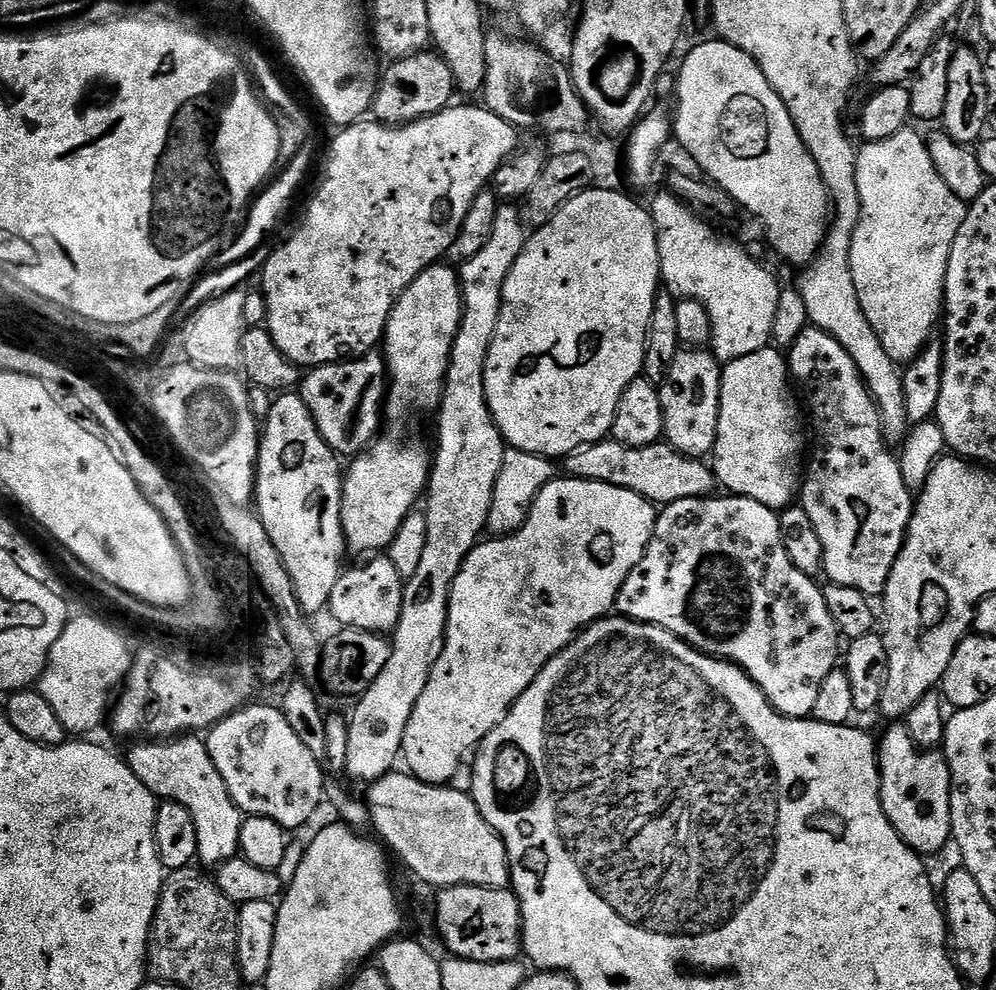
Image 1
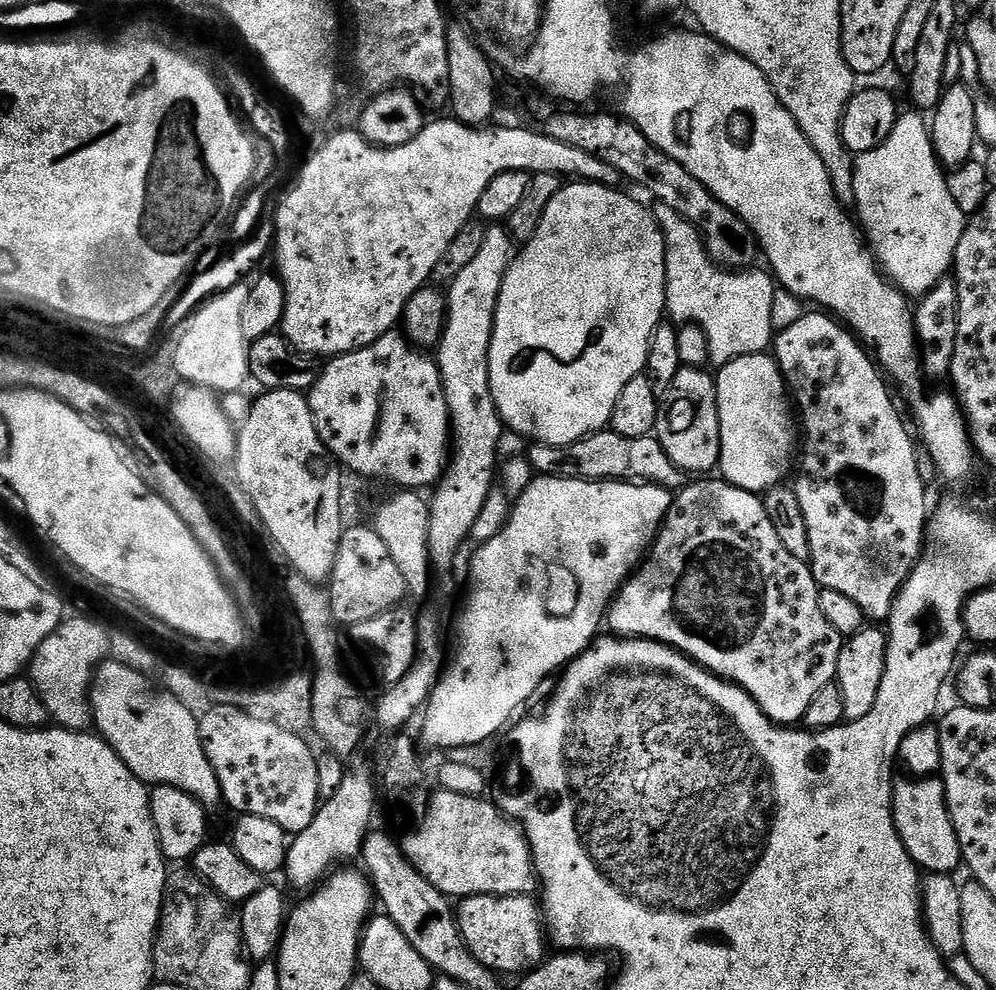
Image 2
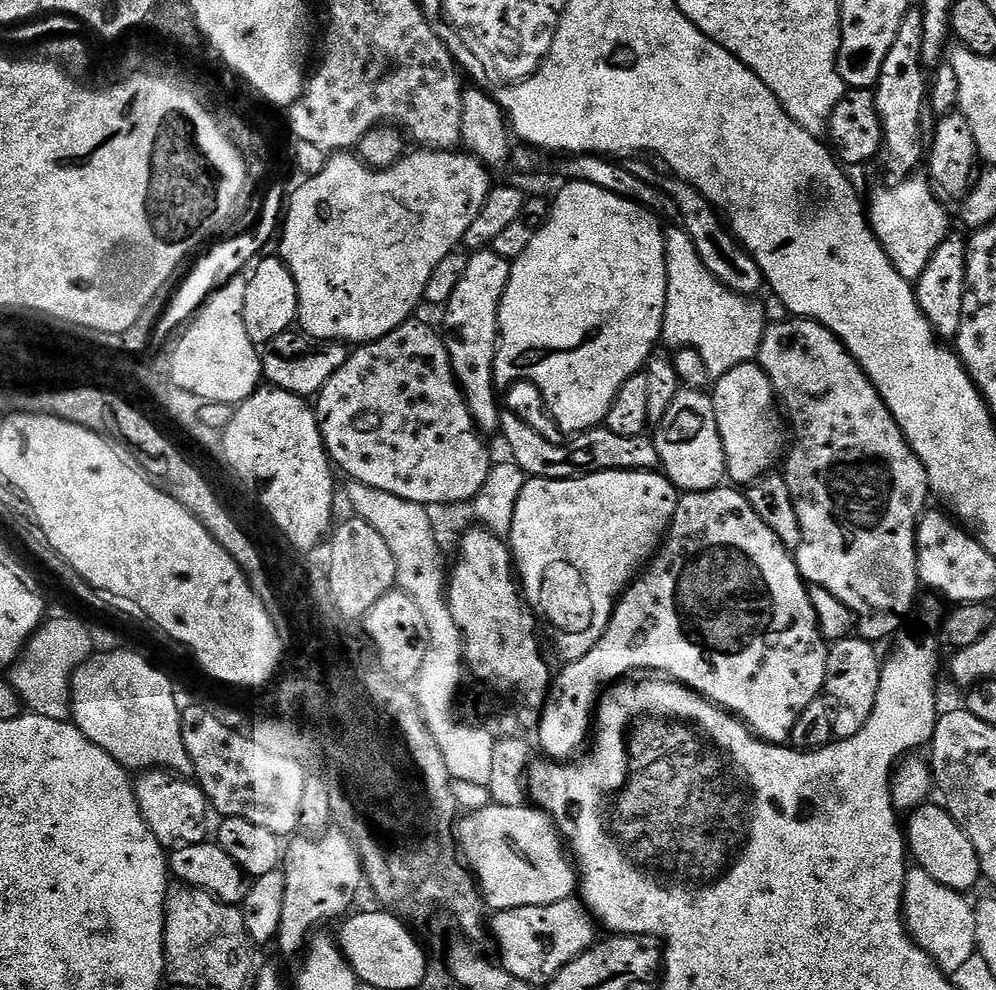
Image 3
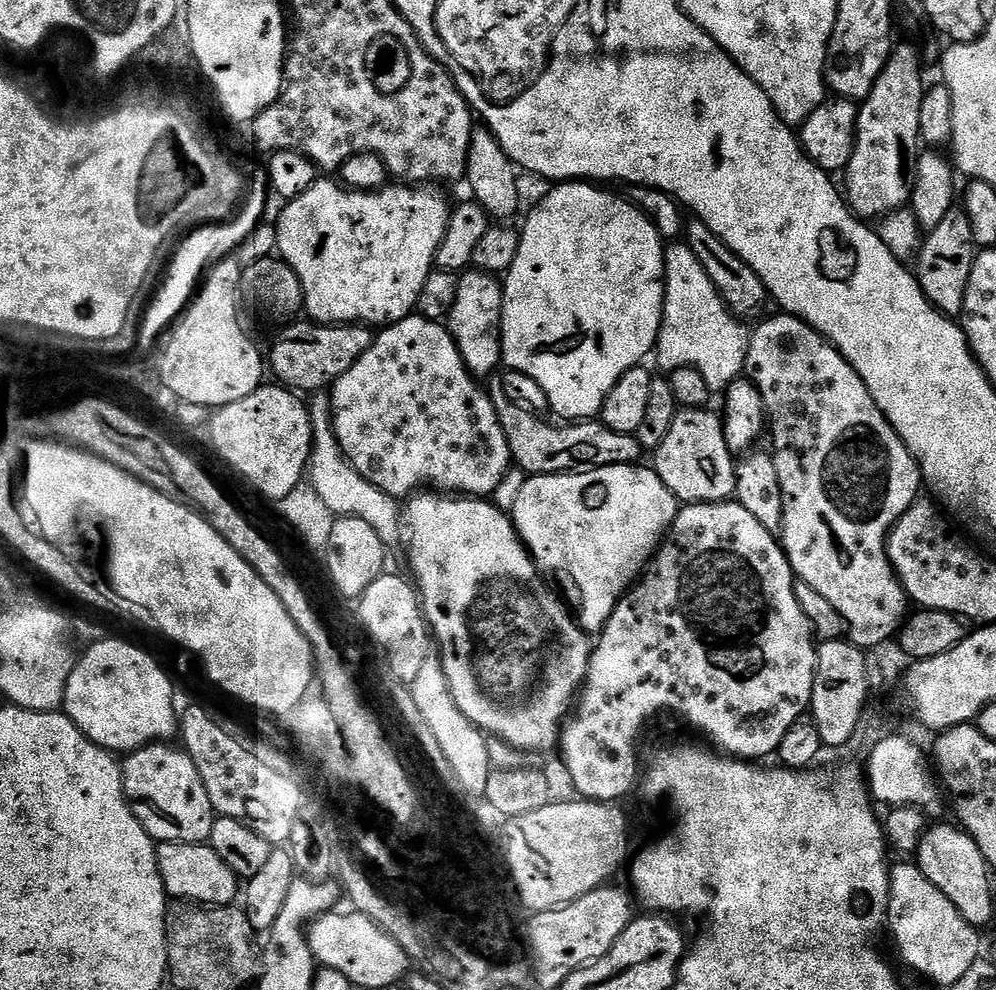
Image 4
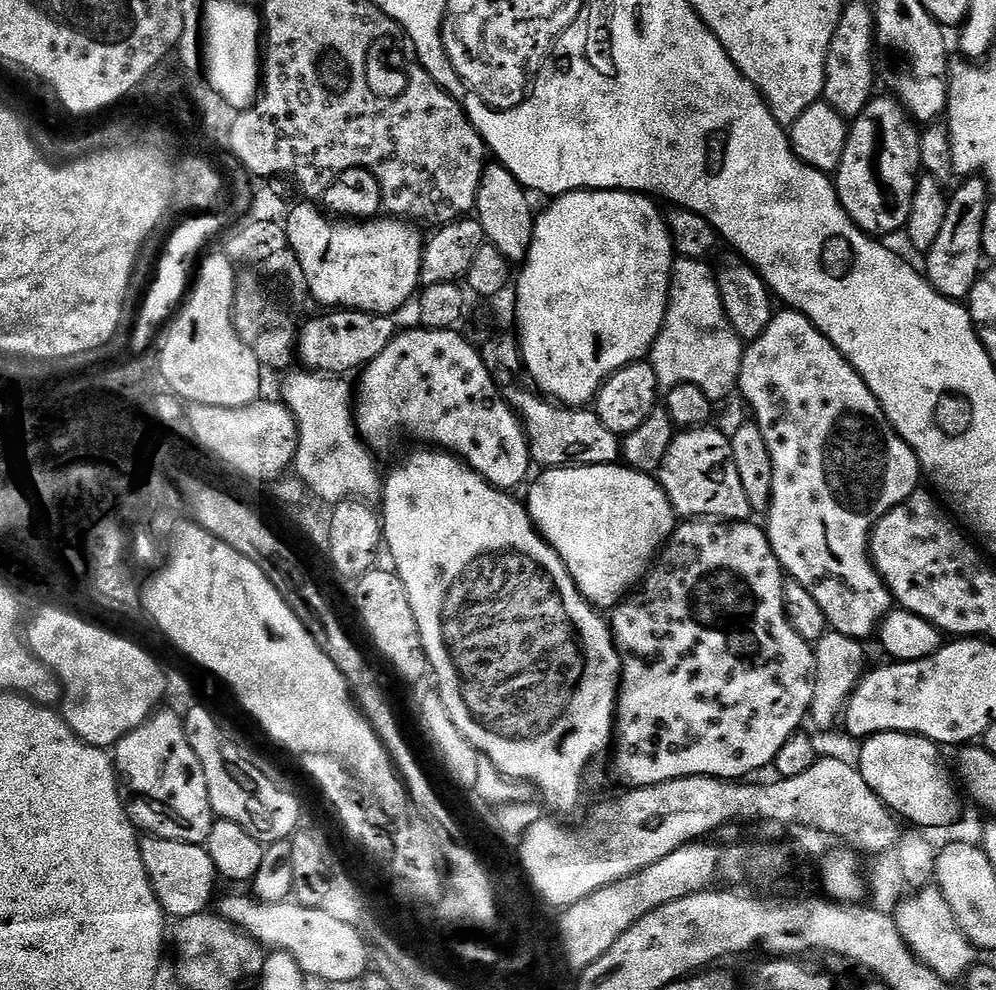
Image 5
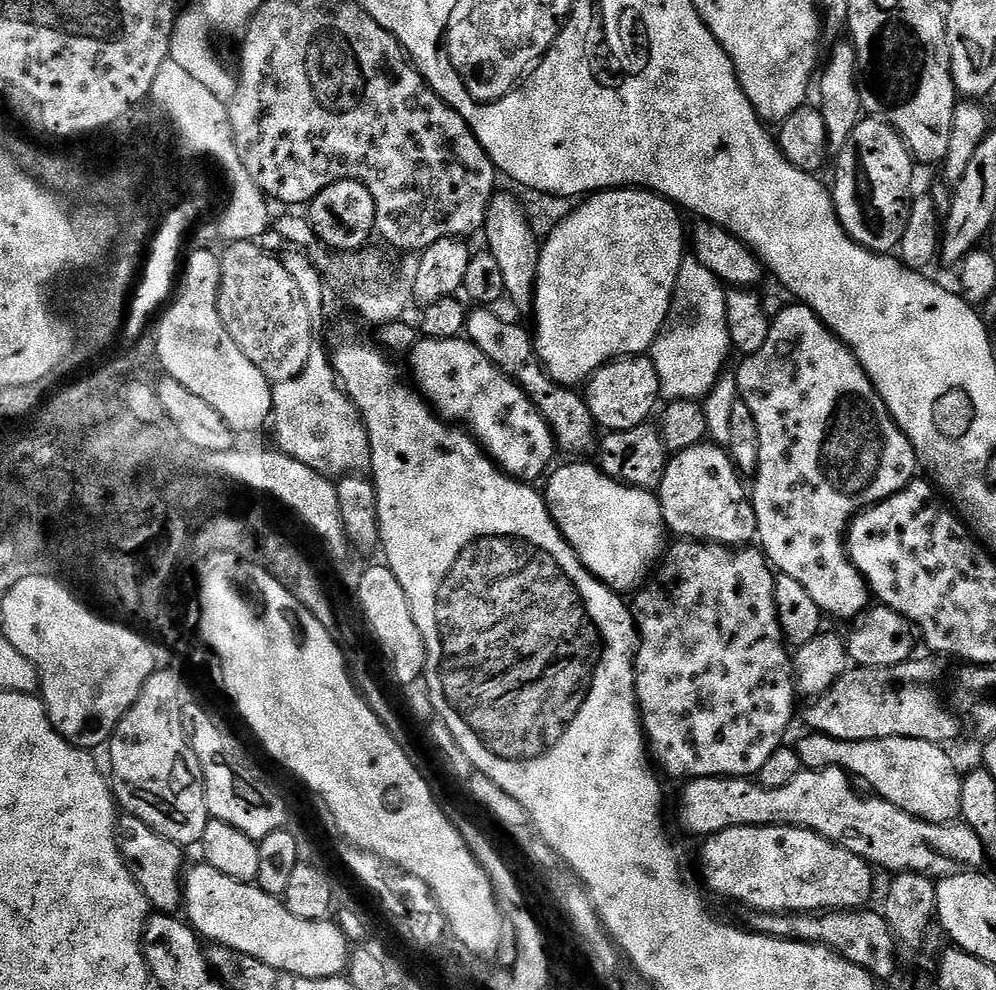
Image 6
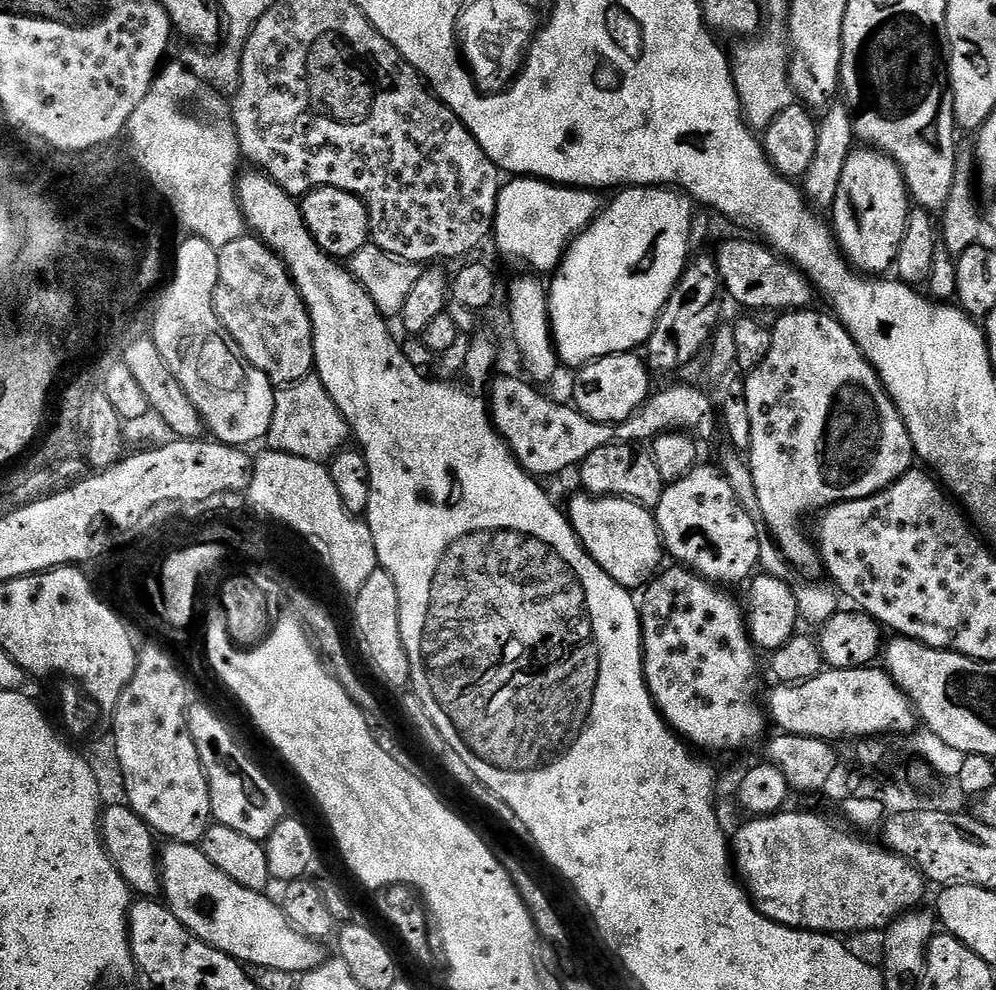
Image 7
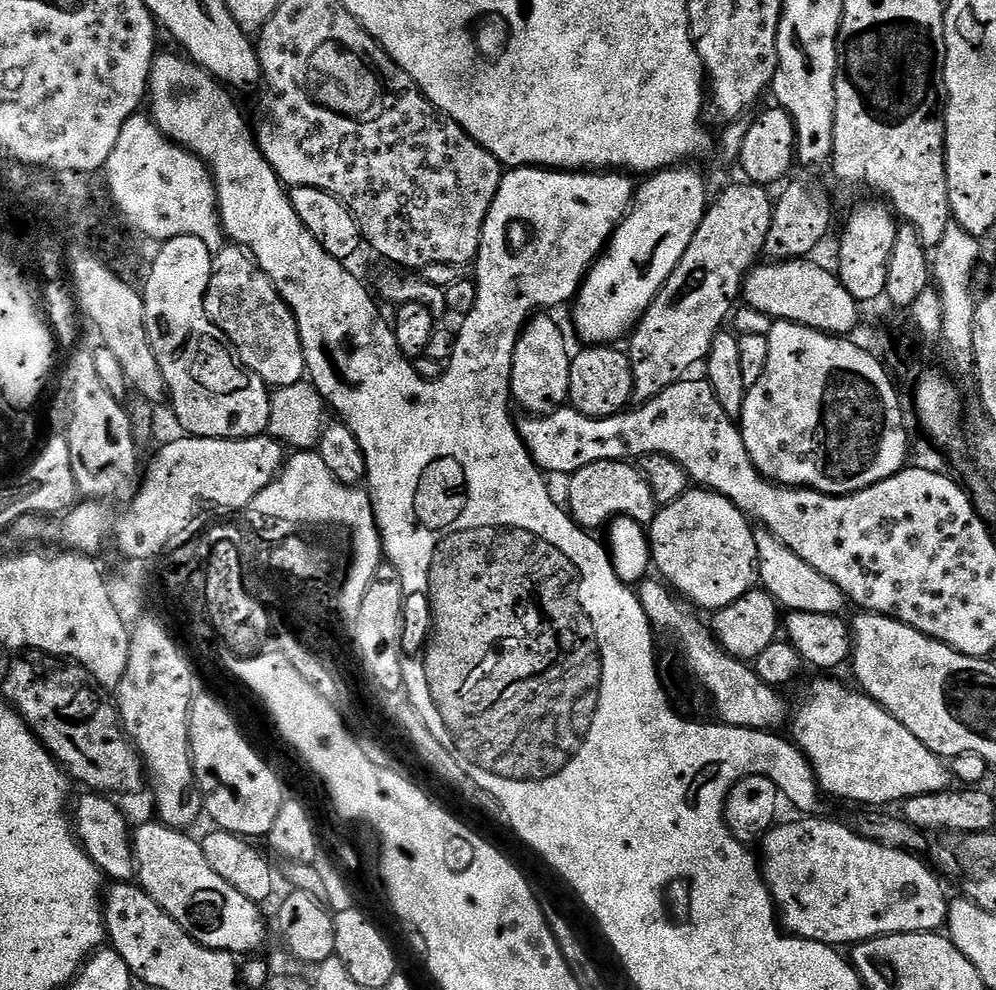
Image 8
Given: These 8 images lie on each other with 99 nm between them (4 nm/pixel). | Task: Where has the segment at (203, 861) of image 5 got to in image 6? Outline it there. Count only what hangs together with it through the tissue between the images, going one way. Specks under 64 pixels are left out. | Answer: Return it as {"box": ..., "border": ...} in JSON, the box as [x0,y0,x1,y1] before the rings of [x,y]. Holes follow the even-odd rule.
{"box":[118,814,186,914],"border":[[[127,814],[119,817],[118,839],[120,852],[128,863],[130,874],[146,894],[149,905],[160,914],[175,913],[175,908],[179,909],[182,904],[182,877],[186,872],[185,849],[146,826],[146,822],[142,822],[137,816]]]}

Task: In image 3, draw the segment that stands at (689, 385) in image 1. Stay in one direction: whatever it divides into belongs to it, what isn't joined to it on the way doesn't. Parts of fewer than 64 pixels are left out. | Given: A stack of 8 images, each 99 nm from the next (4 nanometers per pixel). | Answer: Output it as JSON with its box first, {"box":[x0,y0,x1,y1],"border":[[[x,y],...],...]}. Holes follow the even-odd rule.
{"box":[654,390,728,493],"border":[[[681,390],[674,402],[670,402],[670,410],[666,410],[662,422],[655,425],[654,439],[659,467],[681,493],[705,492],[725,483],[728,467],[714,402],[707,391]]]}

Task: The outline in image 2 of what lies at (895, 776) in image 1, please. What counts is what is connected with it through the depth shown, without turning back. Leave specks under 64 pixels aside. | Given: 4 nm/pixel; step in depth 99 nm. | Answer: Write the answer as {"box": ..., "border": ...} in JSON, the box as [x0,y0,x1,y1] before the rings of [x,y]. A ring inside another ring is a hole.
{"box":[892,776,962,873],"border":[[[936,776],[903,779],[897,779],[892,786],[892,817],[910,858],[916,863],[916,867],[925,873],[955,873],[955,868],[961,867],[962,857],[958,846],[958,834],[954,834],[954,822],[948,813],[943,779]]]}

